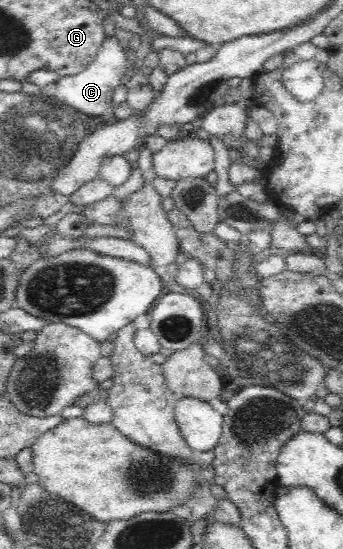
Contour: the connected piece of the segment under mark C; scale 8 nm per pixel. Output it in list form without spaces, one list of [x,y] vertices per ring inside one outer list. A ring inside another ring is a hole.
[[[115,38],[106,39],[102,49],[98,53],[93,65],[81,71],[78,75],[66,75],[61,77],[58,73],[46,70],[32,72],[26,79],[39,86],[43,93],[51,99],[61,102],[68,108],[72,108],[90,117],[102,116],[112,105],[114,90],[122,83],[122,77],[128,69],[128,57],[126,51]]]

